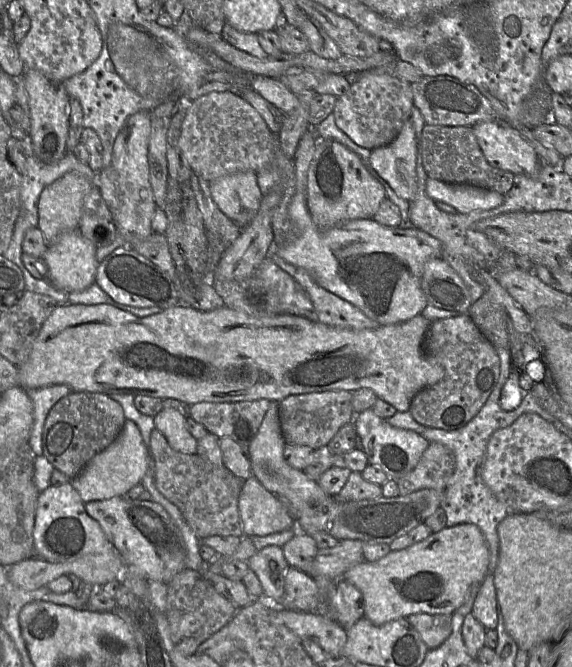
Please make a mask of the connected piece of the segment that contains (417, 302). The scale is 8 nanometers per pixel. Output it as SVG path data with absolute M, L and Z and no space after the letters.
M311 129L302 136L293 157L297 191L292 197L289 215L299 235L288 244L276 248L277 255L288 263L307 270L320 286L347 300L380 326L402 323L422 314L428 304L421 288L424 266L429 259L442 257L442 242L416 227L387 227L373 219L356 219L328 229L319 228L312 220L307 206L307 178L314 149L315 136Z

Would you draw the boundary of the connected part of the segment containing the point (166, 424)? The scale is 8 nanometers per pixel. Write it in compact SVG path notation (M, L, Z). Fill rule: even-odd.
M163 408L154 416L155 428L167 439L170 446L184 454L196 454L198 440L186 426L186 416L176 408Z

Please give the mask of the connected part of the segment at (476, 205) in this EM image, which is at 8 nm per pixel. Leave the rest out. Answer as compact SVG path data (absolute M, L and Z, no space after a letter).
M428 178L426 192L434 201L445 202L460 213L493 209L501 206L504 201L504 195L493 190L466 183L447 183L433 178Z

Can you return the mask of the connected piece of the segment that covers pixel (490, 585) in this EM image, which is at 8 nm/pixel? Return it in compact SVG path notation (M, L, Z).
M487 574L482 581L471 614L486 630L497 629L498 605L493 575Z

